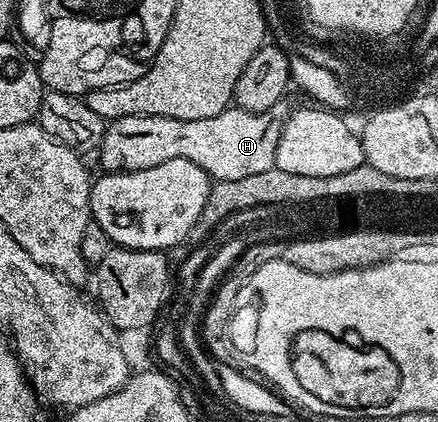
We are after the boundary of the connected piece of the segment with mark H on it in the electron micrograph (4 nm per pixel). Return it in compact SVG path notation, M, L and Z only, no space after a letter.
M283 101L274 104L266 112L250 112L239 106L229 105L218 116L206 116L206 120L174 120L170 116L122 116L107 123L104 139L100 141L100 170L145 170L166 160L190 160L205 170L209 179L242 180L266 172L276 165L276 149L282 136L284 122L290 110Z

